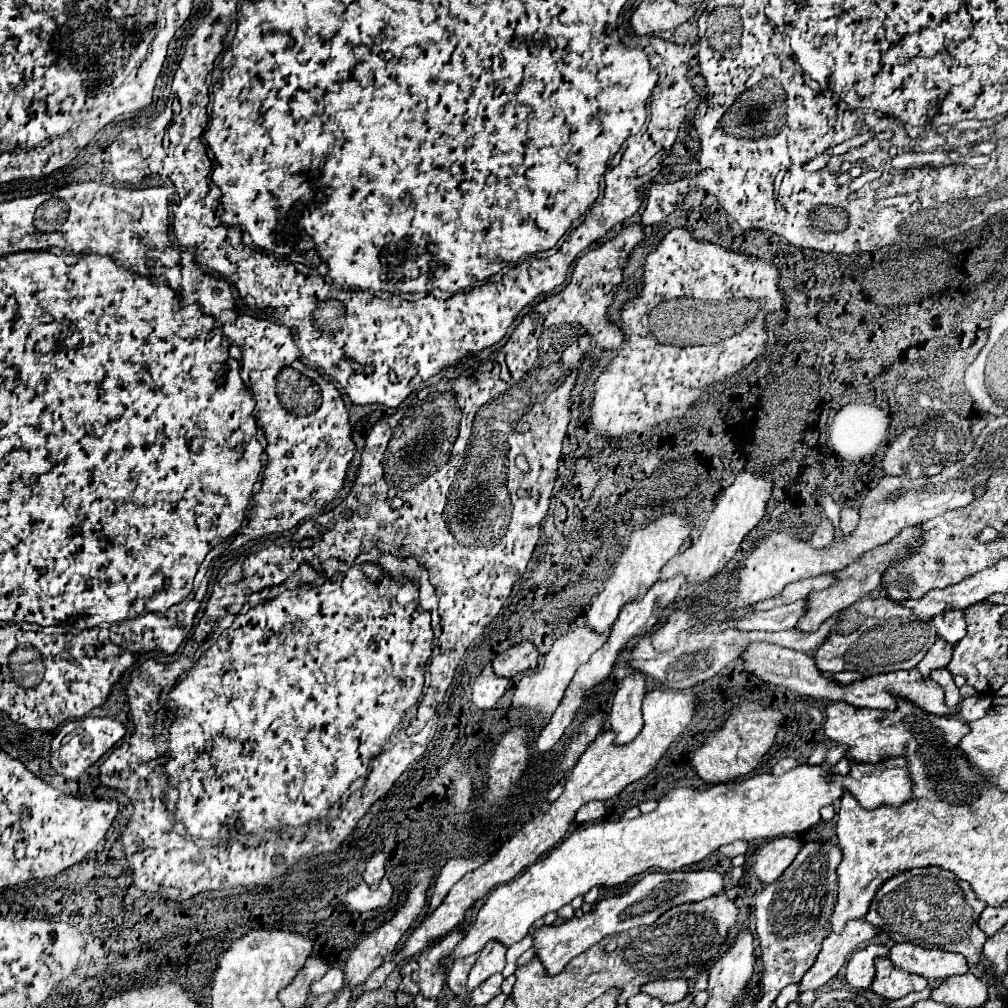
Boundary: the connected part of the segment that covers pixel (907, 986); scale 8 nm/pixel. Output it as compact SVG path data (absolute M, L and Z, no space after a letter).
M877 958L875 964L875 978L871 984L871 990L887 1000L899 1000L907 996L909 992L919 992L927 988L927 980L917 974L907 974L897 968L893 968L889 958Z

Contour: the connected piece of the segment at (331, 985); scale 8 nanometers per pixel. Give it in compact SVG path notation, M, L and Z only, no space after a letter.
M331 968L321 980L311 986L311 996L321 996L325 992L337 992L343 986L343 970Z

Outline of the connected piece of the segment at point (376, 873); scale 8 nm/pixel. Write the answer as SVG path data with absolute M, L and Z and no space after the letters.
M375 852L367 862L363 877L372 889L376 889L385 876L386 860L387 856L383 852Z

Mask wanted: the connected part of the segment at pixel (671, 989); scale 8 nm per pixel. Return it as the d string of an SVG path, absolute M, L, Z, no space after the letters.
M657 980L645 984L641 992L659 998L665 1004L673 1004L673 1002L681 1002L689 994L689 984L687 980Z

